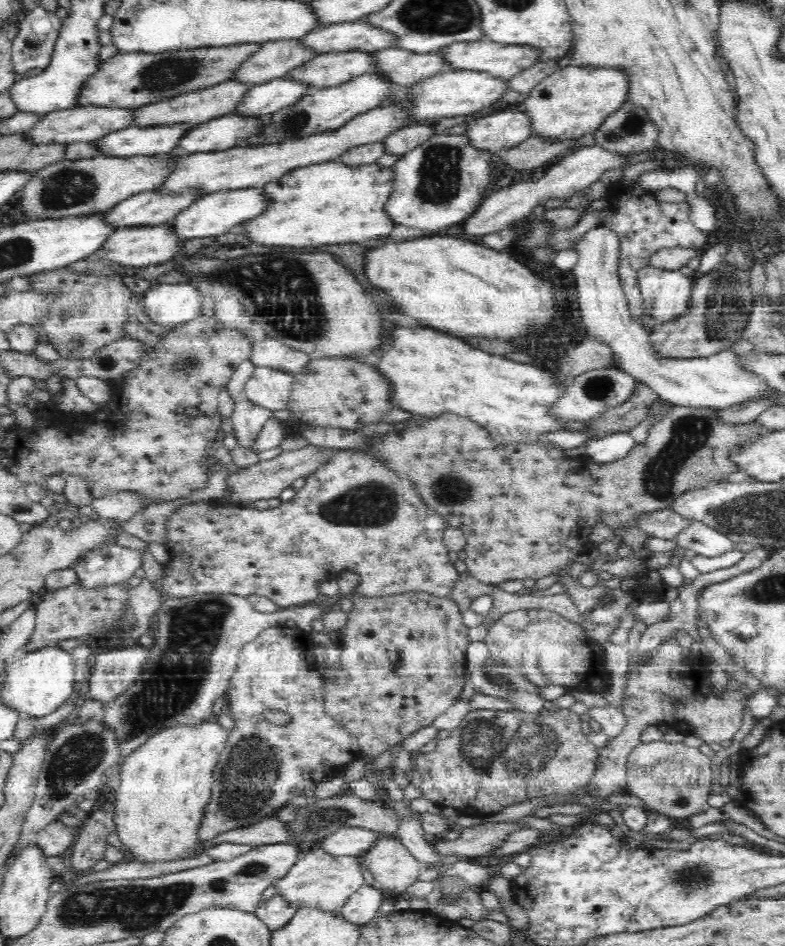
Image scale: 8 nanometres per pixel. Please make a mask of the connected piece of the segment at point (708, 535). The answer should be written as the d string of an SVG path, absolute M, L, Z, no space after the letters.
M692 522L692 526L684 530L676 541L683 548L712 558L735 550L734 543L725 534L714 532L699 522Z

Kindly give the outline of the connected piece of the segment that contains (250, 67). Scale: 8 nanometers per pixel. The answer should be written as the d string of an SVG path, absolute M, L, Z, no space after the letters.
M297 40L268 42L259 45L252 55L241 60L227 81L248 88L258 86L281 78L312 57L314 54L307 53Z

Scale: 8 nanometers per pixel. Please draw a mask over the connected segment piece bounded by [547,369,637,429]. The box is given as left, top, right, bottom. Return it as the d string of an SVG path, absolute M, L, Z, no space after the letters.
M620 369L614 370L590 370L578 376L562 391L562 396L552 402L547 415L561 426L562 429L570 428L578 422L586 422L597 417L614 406L626 402L630 398L637 380L630 374L623 373Z

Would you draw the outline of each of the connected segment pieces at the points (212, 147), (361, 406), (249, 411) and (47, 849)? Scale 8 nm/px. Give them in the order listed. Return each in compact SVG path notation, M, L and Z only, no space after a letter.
M233 114L222 115L188 129L174 148L178 154L218 152L235 146L236 141L258 130L259 118L238 118Z
M349 356L326 357L313 360L306 375L293 377L288 410L302 414L302 421L351 429L380 422L386 412L396 408L387 402L388 398L390 389L374 367L358 363Z
M245 399L236 404L231 418L231 432L234 432L234 438L240 448L256 453L258 436L271 414L272 411L254 406Z
M56 820L53 824L46 826L36 838L35 846L45 858L62 856L68 848L75 844L76 834L72 828Z

